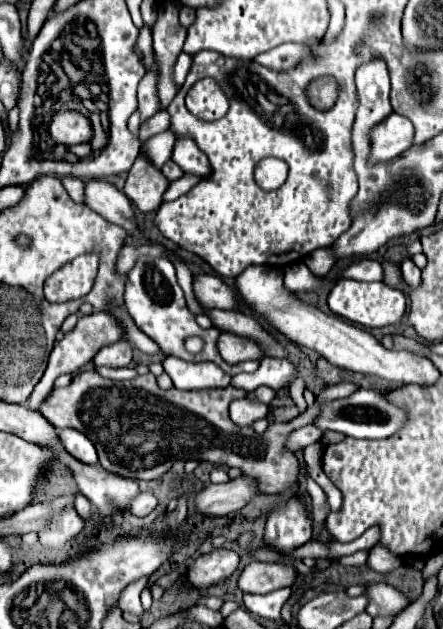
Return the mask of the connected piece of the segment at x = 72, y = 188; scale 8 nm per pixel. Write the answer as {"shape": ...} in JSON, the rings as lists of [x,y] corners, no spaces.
{"shape":[[[66,176],[62,178],[62,184],[66,188],[66,192],[70,194],[70,198],[78,204],[84,204],[84,182],[78,180],[78,178],[72,178],[72,176]]]}

